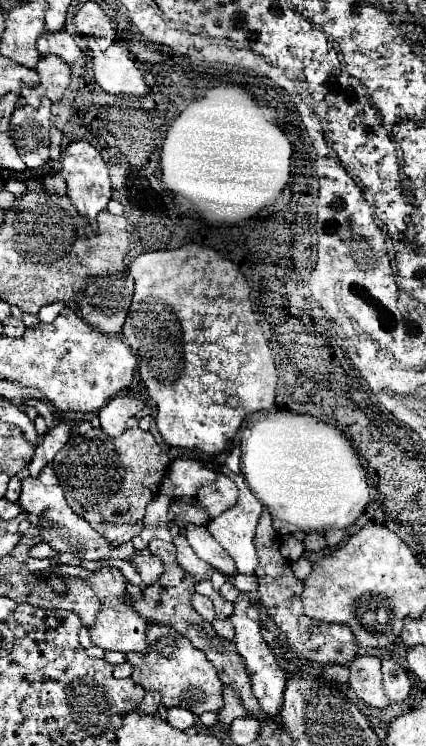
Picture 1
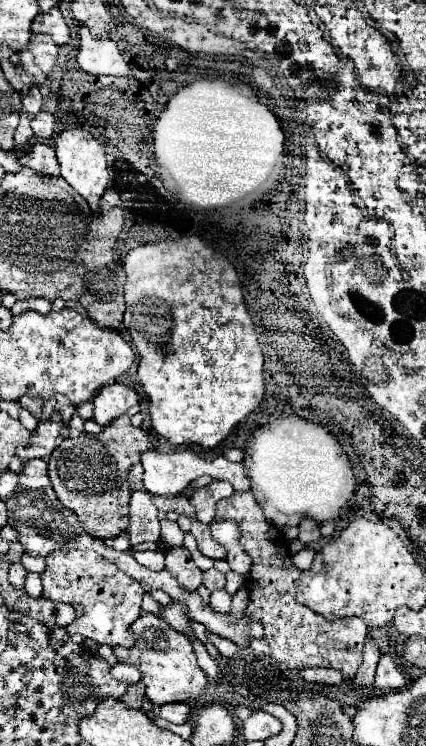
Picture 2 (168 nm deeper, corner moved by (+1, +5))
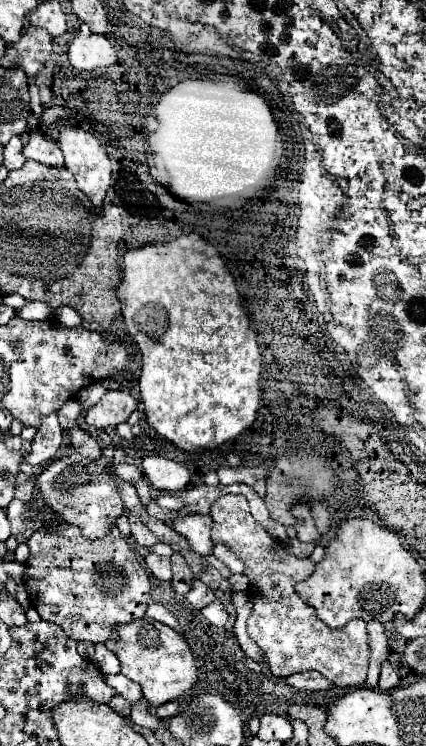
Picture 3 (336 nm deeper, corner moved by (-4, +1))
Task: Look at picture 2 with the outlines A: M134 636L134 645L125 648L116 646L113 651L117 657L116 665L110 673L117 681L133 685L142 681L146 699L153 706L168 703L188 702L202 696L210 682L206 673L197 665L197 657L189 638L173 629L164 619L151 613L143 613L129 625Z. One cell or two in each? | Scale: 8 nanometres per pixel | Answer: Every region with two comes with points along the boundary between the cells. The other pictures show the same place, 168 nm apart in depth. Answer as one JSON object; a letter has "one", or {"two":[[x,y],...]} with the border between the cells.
{"A":{"two":[[118,662],[127,663],[135,667],[139,671],[140,679]]}}

